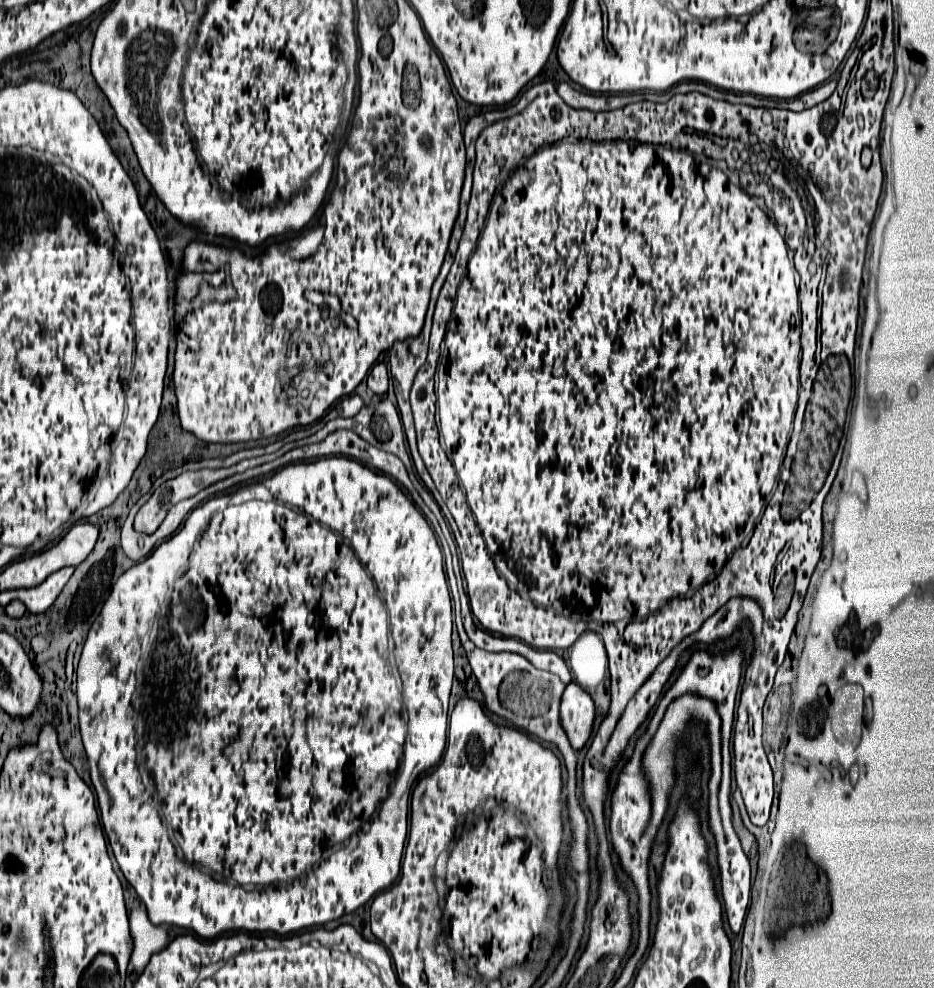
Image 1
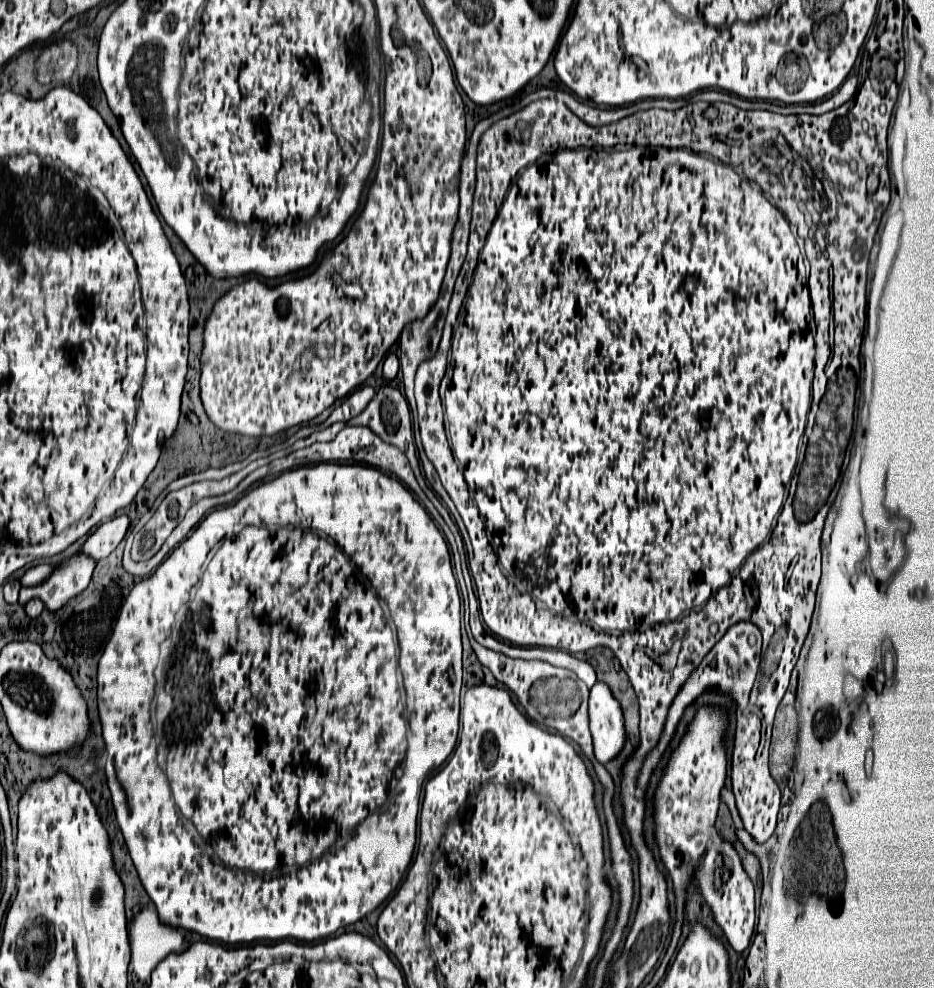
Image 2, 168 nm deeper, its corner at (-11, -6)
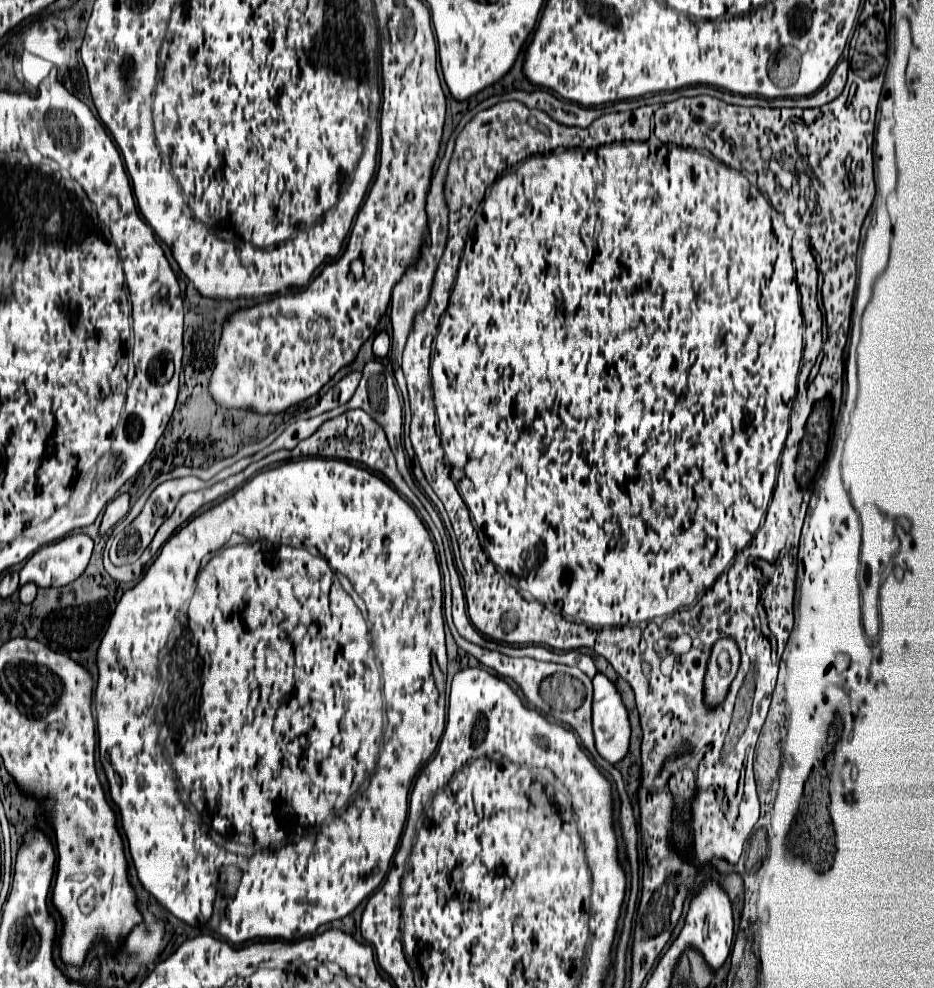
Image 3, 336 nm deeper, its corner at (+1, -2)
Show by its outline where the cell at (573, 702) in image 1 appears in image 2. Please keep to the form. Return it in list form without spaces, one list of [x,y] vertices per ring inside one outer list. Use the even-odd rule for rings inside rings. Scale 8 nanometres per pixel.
[[[597,681],[589,693],[589,729],[599,763],[607,763],[621,751],[625,743],[621,707],[609,687],[601,681]]]

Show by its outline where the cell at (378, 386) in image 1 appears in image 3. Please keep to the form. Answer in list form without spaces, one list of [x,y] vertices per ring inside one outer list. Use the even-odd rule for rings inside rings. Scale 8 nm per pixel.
[[[379,331],[375,335],[375,341],[373,341],[373,353],[375,353],[375,357],[385,357],[387,351],[389,351],[389,345],[391,345],[391,341],[389,341],[387,331]]]

